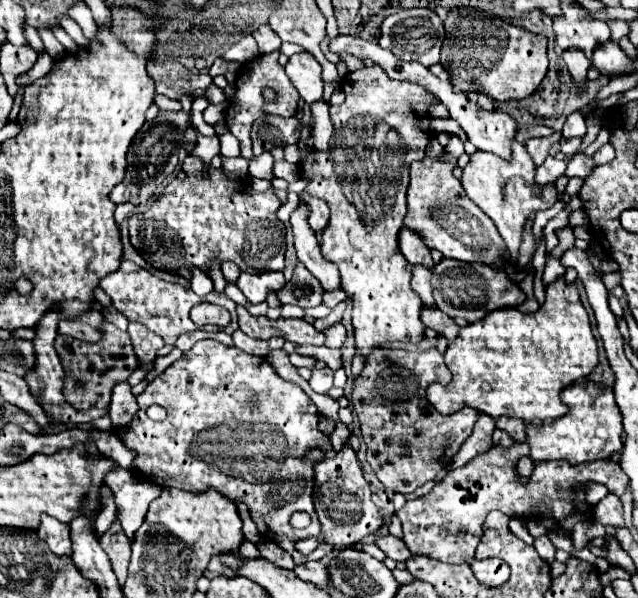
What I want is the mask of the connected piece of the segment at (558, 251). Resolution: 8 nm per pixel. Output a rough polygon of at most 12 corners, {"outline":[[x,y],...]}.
{"outline":[[571,228],[560,229],[559,244],[550,252],[559,259],[567,249],[574,247]]}

